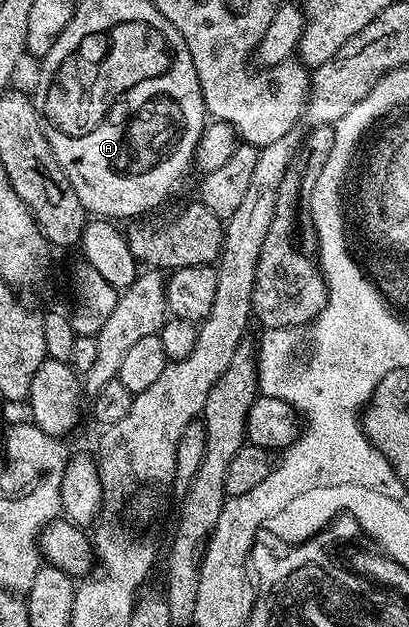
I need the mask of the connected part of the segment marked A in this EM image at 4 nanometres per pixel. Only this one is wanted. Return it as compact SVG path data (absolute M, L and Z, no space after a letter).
M181 32L173 34L173 38L177 38L177 40L175 40L175 48L177 48L177 54L179 54L179 58L181 58L181 64L175 64L169 74L151 74L151 76L139 78L137 82L133 82L133 84L129 84L129 86L123 86L123 88L111 98L111 102L107 104L107 108L105 108L103 114L101 114L101 118L97 120L99 126L97 126L91 134L85 134L85 136L61 136L57 130L51 130L51 128L49 128L49 126L51 126L49 120L43 120L43 131L49 140L49 148L57 160L57 164L61 164L65 176L69 176L69 184L73 184L73 192L77 192L77 196L81 200L84 210L90 212L92 215L102 216L107 220L120 220L119 218L135 220L140 216L150 215L147 213L149 213L150 210L157 209L158 206L174 192L175 185L182 180L183 173L186 172L187 166L189 170L189 167L192 165L195 157L195 149L199 143L199 137L203 134L205 125L203 97L201 96L201 84L197 80L197 68L193 68L193 56L189 56L189 48L185 44Z

